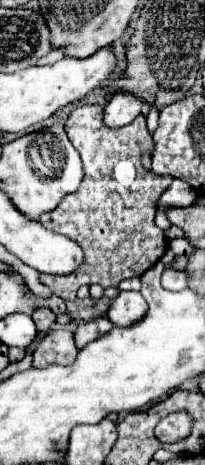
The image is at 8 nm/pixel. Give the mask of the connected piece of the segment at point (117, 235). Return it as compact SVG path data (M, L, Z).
M79 105L71 111L65 131L81 153L85 177L79 191L67 195L61 205L55 211L45 213L39 223L77 241L81 249L85 249L85 263L67 277L41 275L41 283L61 299L73 301L81 285L99 283L101 287L117 287L123 279L141 277L161 259L167 249L167 239L153 223L155 203L173 179L149 173L141 167L141 153L145 149L153 149L143 115L125 127L109 129L103 125L103 107Z

